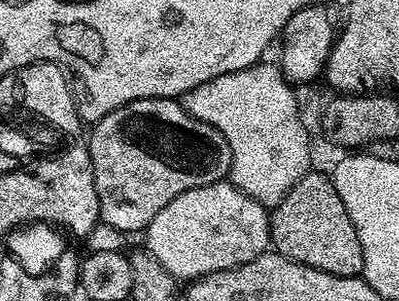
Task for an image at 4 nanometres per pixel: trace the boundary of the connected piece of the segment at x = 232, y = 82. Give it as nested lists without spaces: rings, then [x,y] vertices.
[[[258,62],[243,70],[235,70],[231,74],[219,74],[219,78],[211,78],[211,82],[203,82],[203,86],[195,86],[195,90],[187,90],[179,98],[179,103],[187,114],[215,126],[223,138],[227,138],[227,146],[231,146],[231,166],[228,183],[234,184],[243,194],[255,198],[266,210],[277,207],[283,198],[310,171],[309,164],[309,132],[305,129],[305,120],[301,117],[301,108],[297,105],[294,85],[286,80],[276,63]]]

